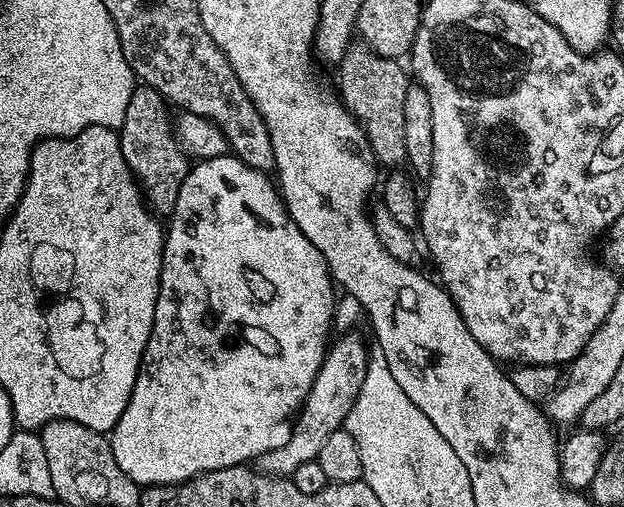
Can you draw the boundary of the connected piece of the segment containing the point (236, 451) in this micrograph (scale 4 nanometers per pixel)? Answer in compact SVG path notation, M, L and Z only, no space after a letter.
M225 152L216 158L196 161L187 171L181 184L181 192L177 192L177 204L165 226L163 267L159 277L153 332L147 341L137 380L129 396L129 404L125 404L121 420L117 420L115 429L109 434L113 456L121 466L121 471L140 488L184 482L207 470L251 464L262 459L265 452L285 444L285 440L289 440L291 435L292 423L283 421L287 417L290 419L302 407L311 385L315 383L323 359L327 356L327 333L331 330L331 317L335 314L336 287L333 285L331 271L327 269L327 261L321 256L321 252L317 252L305 232L301 232L301 228L297 228L294 220L287 215L287 208L283 205L276 183L267 178L270 177L264 171L254 170L234 154Z

